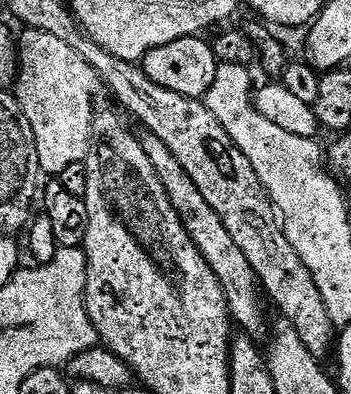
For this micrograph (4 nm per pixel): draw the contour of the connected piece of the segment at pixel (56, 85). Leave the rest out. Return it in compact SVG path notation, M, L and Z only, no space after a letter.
M23 27L17 37L18 74L16 81L16 95L18 105L24 110L24 118L32 125L32 134L36 134L36 154L40 154L40 166L43 173L50 178L58 178L61 173L73 163L83 162L92 151L92 137L95 135L94 95L100 89L100 81L96 70L84 62L68 42L56 38L56 34L48 34L48 30L36 30Z

